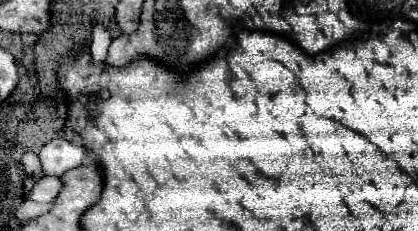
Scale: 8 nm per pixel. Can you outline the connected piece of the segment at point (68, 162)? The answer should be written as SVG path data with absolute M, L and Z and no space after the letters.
M61 138L49 140L39 152L41 176L61 176L67 170L81 166L85 156L89 156L89 152L79 144Z

